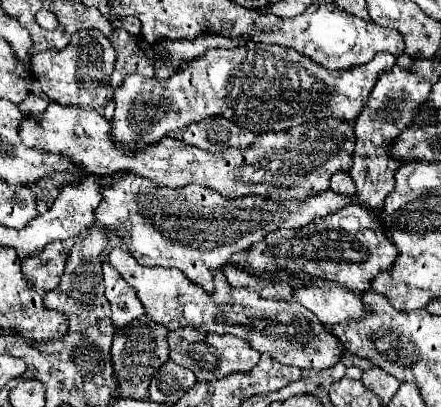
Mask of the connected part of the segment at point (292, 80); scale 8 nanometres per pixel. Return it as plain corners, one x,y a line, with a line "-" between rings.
248,42
246,46
222,50
222,48
210,48
202,56
190,60
188,64
180,66
170,78
144,78
140,74
130,74
124,78
122,86
114,92
116,110
110,120
112,124
112,138
118,142
118,146
150,146
158,142
158,138
168,136
172,130
186,128
194,122
200,122
208,116
224,116
226,120
232,120
234,124
254,132
280,132
288,130
298,124
314,122
318,118
342,118
346,122
354,122
358,118
358,112
362,112
362,106
366,104
366,98
370,98
370,90
378,82
380,74
392,70
396,66
396,58
392,54
376,54
368,64
356,66
350,70
326,70
324,66
318,66
314,60
306,58
304,54
298,54
290,48
278,46
278,44
262,44
262,42

